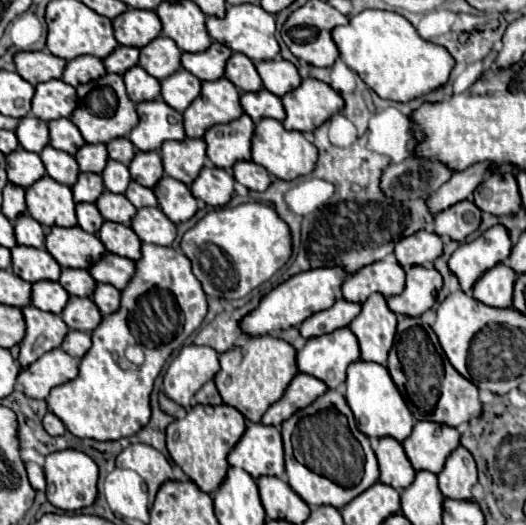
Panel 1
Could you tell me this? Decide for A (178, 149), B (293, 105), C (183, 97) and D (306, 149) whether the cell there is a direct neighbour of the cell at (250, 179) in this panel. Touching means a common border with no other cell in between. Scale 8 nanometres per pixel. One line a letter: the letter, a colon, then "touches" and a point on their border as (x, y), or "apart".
A: apart
B: apart
C: apart
D: touches (264, 168)

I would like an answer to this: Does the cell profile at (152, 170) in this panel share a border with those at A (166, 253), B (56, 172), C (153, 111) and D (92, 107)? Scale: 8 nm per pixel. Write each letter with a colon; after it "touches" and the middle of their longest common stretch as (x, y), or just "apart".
A: apart
B: apart
C: touches (147, 151)
D: apart

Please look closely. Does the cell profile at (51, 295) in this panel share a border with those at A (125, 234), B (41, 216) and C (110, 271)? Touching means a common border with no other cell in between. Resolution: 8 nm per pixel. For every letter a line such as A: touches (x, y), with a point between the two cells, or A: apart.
A: apart
B: apart
C: apart

